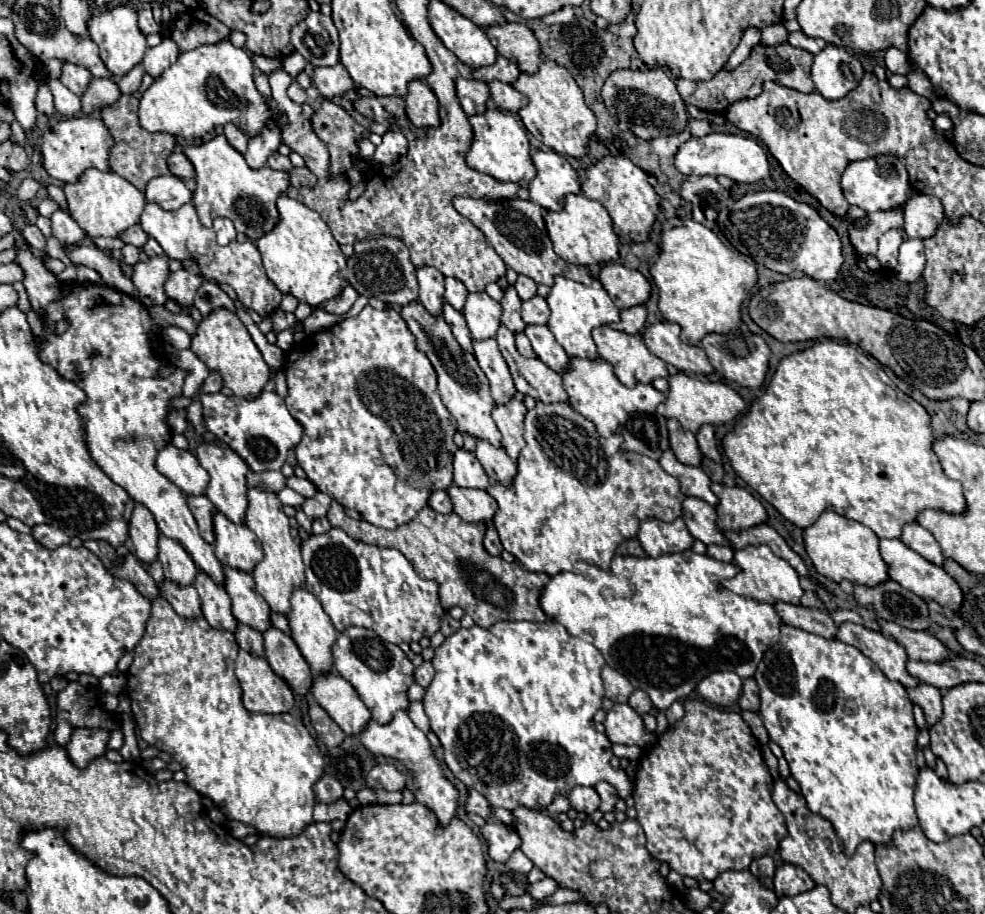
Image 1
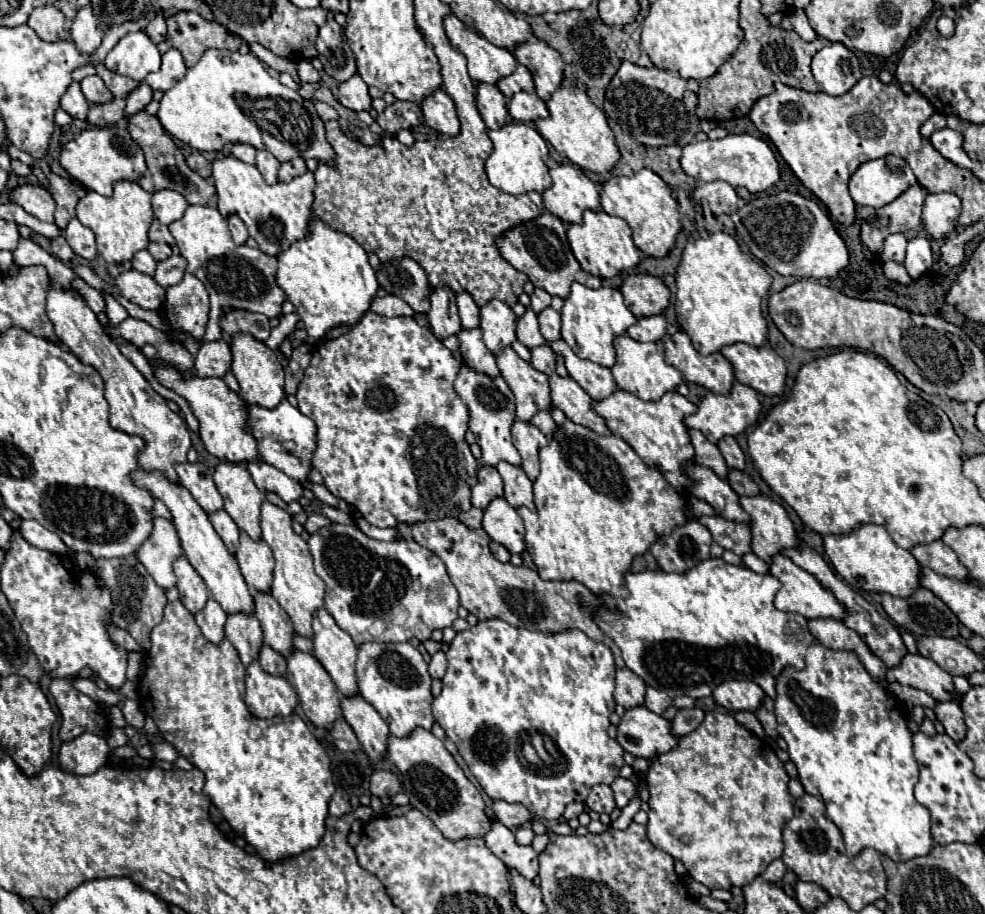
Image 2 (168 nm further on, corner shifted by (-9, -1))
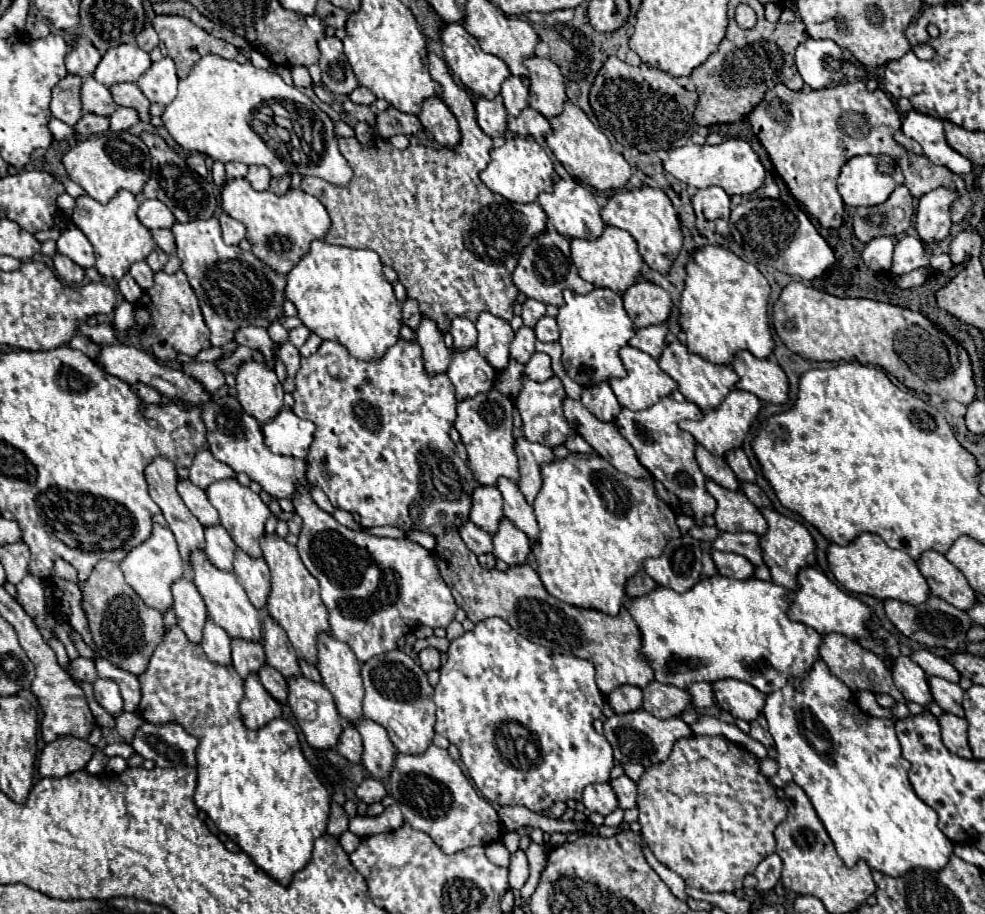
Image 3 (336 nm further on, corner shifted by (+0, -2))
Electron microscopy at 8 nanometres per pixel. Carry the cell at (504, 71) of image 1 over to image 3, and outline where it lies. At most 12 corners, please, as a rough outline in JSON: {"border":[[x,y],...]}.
{"border":[[510,76],[502,100],[510,116],[528,108],[528,78]]}

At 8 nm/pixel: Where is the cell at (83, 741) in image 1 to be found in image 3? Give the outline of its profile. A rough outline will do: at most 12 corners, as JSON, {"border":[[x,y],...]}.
{"border":[[62,736],[42,750],[38,774],[60,778],[82,770],[96,748]]}

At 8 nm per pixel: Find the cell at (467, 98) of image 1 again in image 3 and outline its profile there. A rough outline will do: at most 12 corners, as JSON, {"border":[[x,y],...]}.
{"border":[[500,96],[476,100],[476,118],[490,138],[506,134]]}

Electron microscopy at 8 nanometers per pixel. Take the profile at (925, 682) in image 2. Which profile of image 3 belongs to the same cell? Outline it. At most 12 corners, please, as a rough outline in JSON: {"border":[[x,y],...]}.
{"border":[[932,676],[930,690],[944,712],[964,718],[960,684]]}

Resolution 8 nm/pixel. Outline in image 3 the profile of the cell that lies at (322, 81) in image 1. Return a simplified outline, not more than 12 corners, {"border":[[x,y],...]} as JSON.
{"border":[[348,98],[344,110],[358,122],[376,128],[376,116],[368,106],[358,106]]}

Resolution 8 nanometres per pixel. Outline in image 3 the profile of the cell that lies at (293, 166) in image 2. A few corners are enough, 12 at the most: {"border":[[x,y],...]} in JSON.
{"border":[[290,176],[272,178],[268,190],[286,194],[290,188]]}

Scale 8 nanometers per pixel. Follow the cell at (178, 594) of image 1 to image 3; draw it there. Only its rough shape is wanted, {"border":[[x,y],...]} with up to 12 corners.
{"border":[[212,620],[204,626],[202,650],[220,666],[230,666],[230,638]]}

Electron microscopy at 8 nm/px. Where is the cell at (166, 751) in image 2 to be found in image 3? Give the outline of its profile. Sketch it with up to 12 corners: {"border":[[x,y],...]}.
{"border":[[144,722],[132,748],[160,768],[196,768],[198,738]]}

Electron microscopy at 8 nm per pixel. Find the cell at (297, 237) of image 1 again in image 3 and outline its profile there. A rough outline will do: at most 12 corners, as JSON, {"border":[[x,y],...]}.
{"border":[[316,240],[288,272],[304,326],[350,356],[398,342],[400,302],[374,250]]}

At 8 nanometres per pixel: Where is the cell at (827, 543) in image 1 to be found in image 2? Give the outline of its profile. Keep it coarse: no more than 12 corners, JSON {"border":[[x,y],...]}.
{"border":[[879,525],[823,535],[855,589],[905,597],[919,563]]}

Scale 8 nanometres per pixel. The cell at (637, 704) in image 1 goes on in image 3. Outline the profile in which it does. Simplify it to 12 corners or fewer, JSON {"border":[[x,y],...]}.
{"border":[[650,682],[644,710],[672,718],[690,708],[688,690]]}

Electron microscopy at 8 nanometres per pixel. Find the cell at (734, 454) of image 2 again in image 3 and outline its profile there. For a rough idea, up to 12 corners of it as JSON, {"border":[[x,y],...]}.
{"border":[[732,450],[726,462],[742,482],[754,482],[756,472],[742,450]]}

